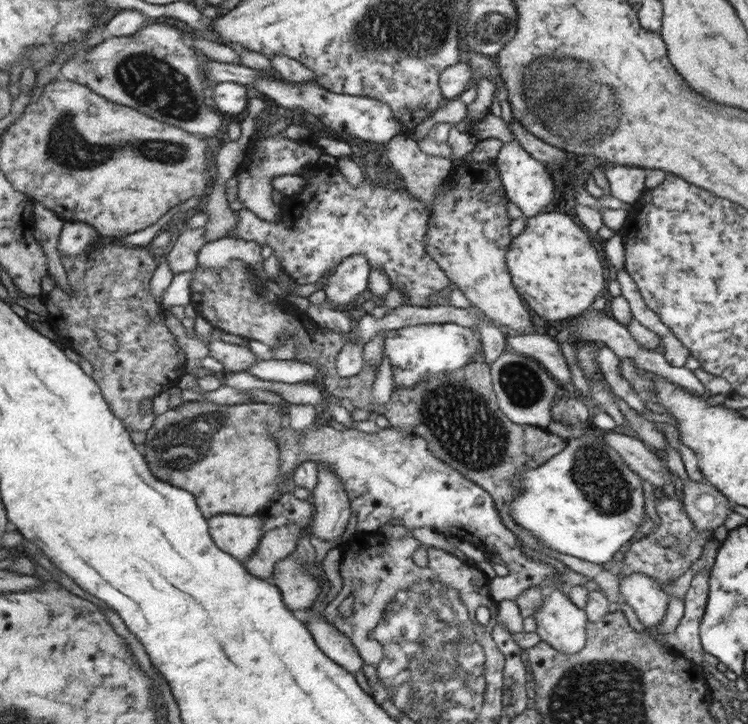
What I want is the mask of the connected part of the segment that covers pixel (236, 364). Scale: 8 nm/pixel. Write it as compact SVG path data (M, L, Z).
M209 340L209 356L215 358L224 372L245 372L257 361L247 345L227 344L223 340Z

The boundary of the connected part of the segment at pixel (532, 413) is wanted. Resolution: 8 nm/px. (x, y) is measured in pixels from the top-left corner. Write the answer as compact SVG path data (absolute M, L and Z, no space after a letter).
M503 351L489 364L492 389L497 408L515 424L528 424L541 429L550 423L549 407L555 399L555 383L545 368L535 359Z

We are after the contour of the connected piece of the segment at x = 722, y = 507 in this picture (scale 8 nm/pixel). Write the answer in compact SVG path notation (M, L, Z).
M691 480L683 482L681 500L683 509L689 519L700 532L715 529L728 514L731 514L731 503L714 486L706 480Z

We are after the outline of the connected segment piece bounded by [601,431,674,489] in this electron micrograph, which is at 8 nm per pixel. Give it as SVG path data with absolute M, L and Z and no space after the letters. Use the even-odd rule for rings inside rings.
M602 431L601 438L623 458L624 463L633 469L637 476L647 480L653 488L662 489L669 482L674 484L674 476L669 476L669 470L664 466L659 454L639 439L613 431Z

